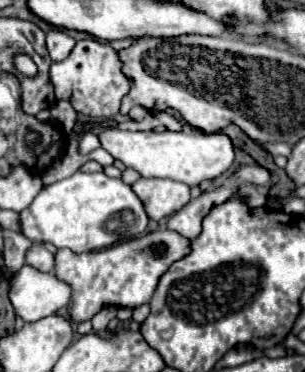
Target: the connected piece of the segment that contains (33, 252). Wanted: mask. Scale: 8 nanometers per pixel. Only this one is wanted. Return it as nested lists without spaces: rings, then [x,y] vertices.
[[[37,244],[31,246],[31,250],[27,252],[27,260],[25,262],[35,266],[41,272],[53,272],[55,270],[55,256],[47,248],[37,246]]]

